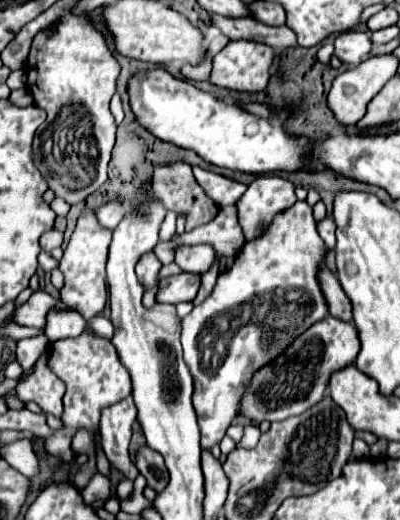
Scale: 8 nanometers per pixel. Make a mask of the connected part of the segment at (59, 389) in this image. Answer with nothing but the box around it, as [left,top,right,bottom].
[17,350,65,418]

